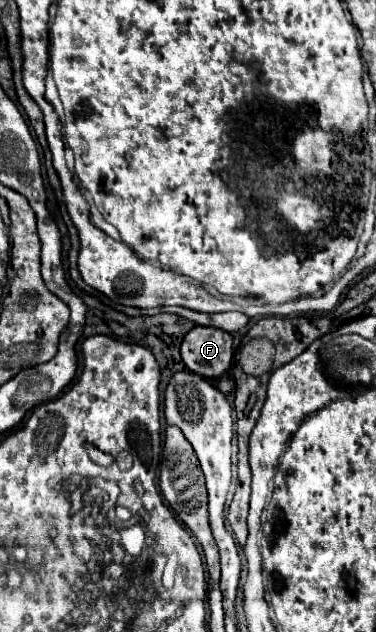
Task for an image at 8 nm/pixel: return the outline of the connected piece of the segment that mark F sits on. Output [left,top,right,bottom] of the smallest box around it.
[182,326,232,378]

